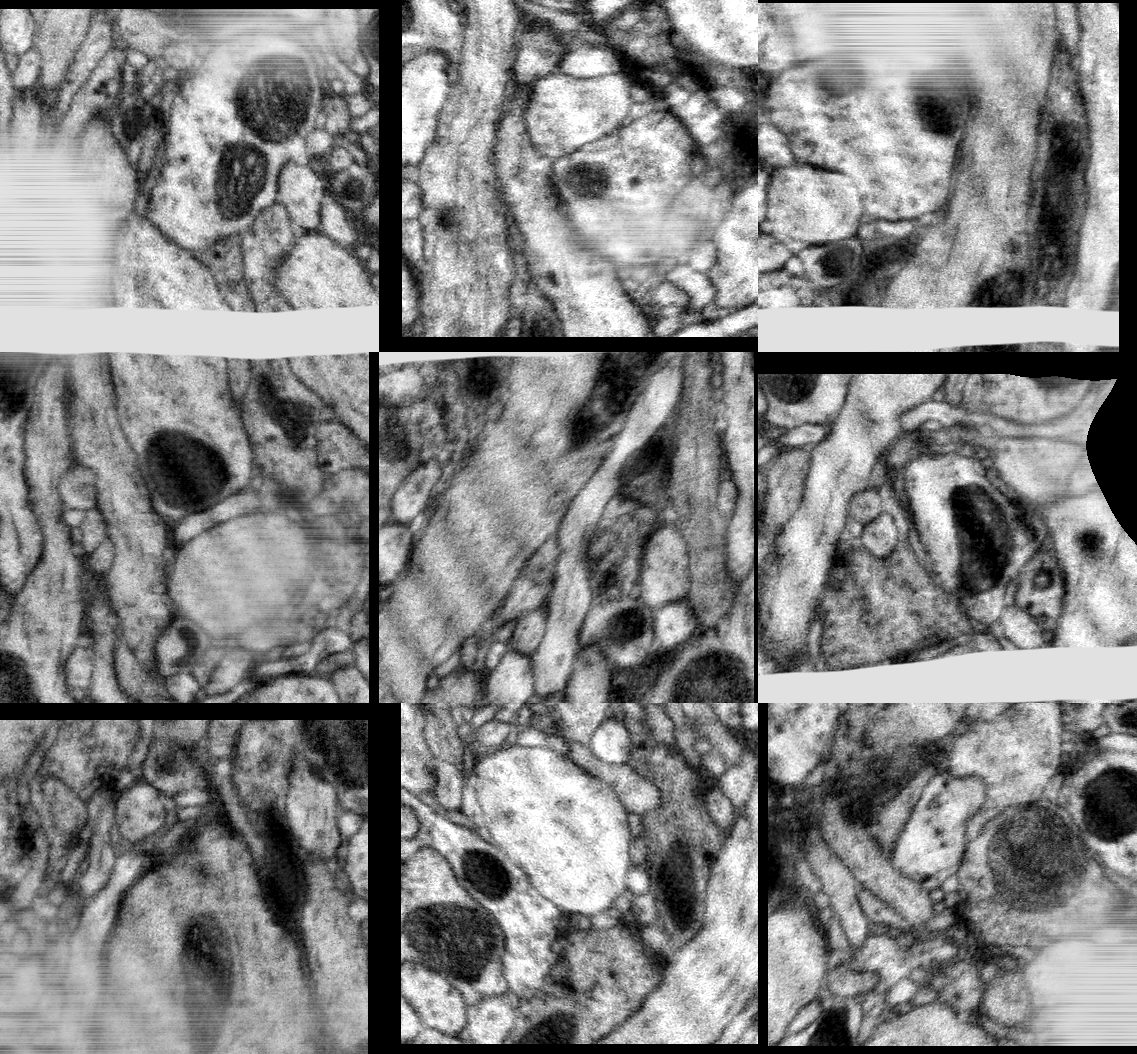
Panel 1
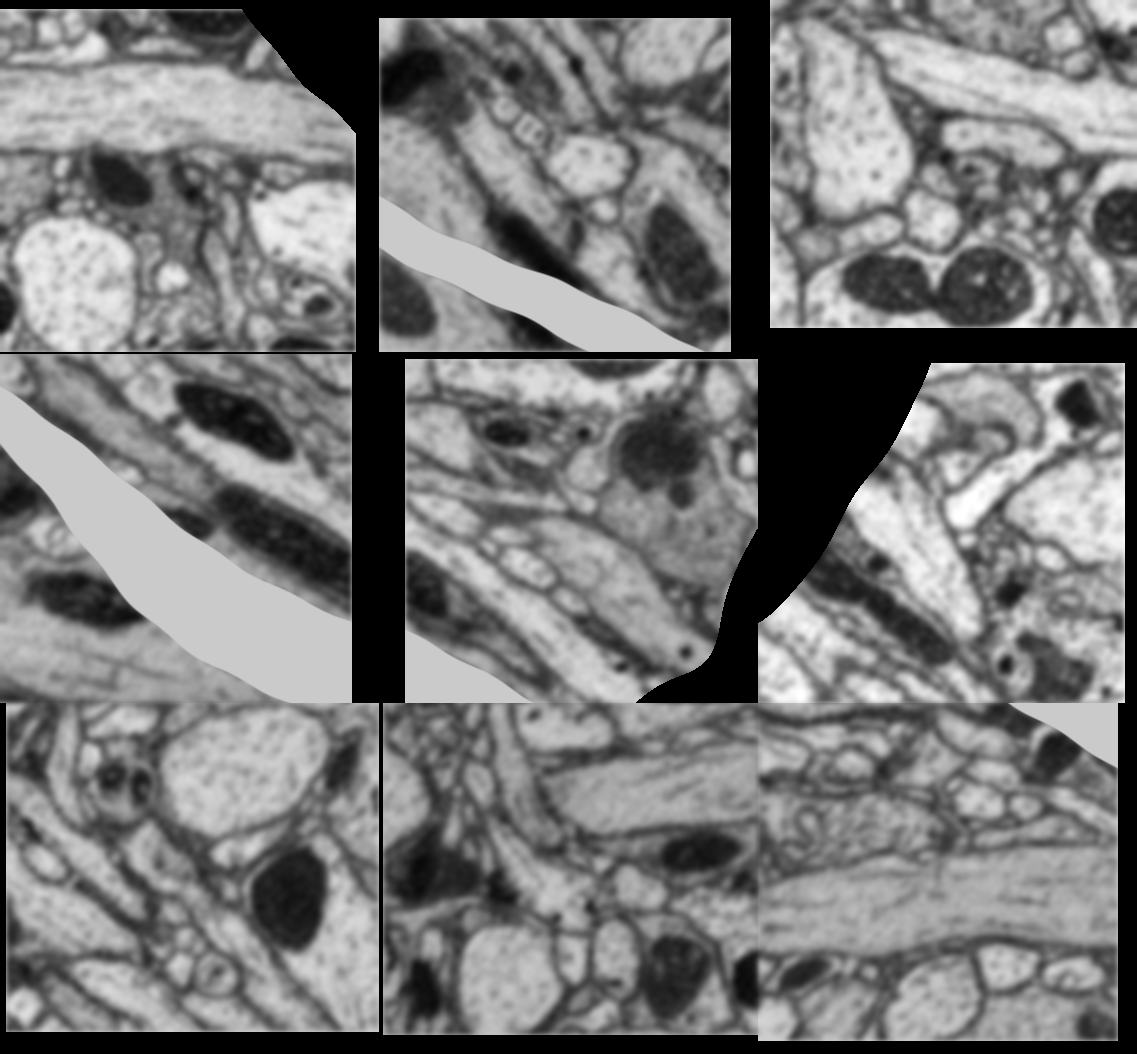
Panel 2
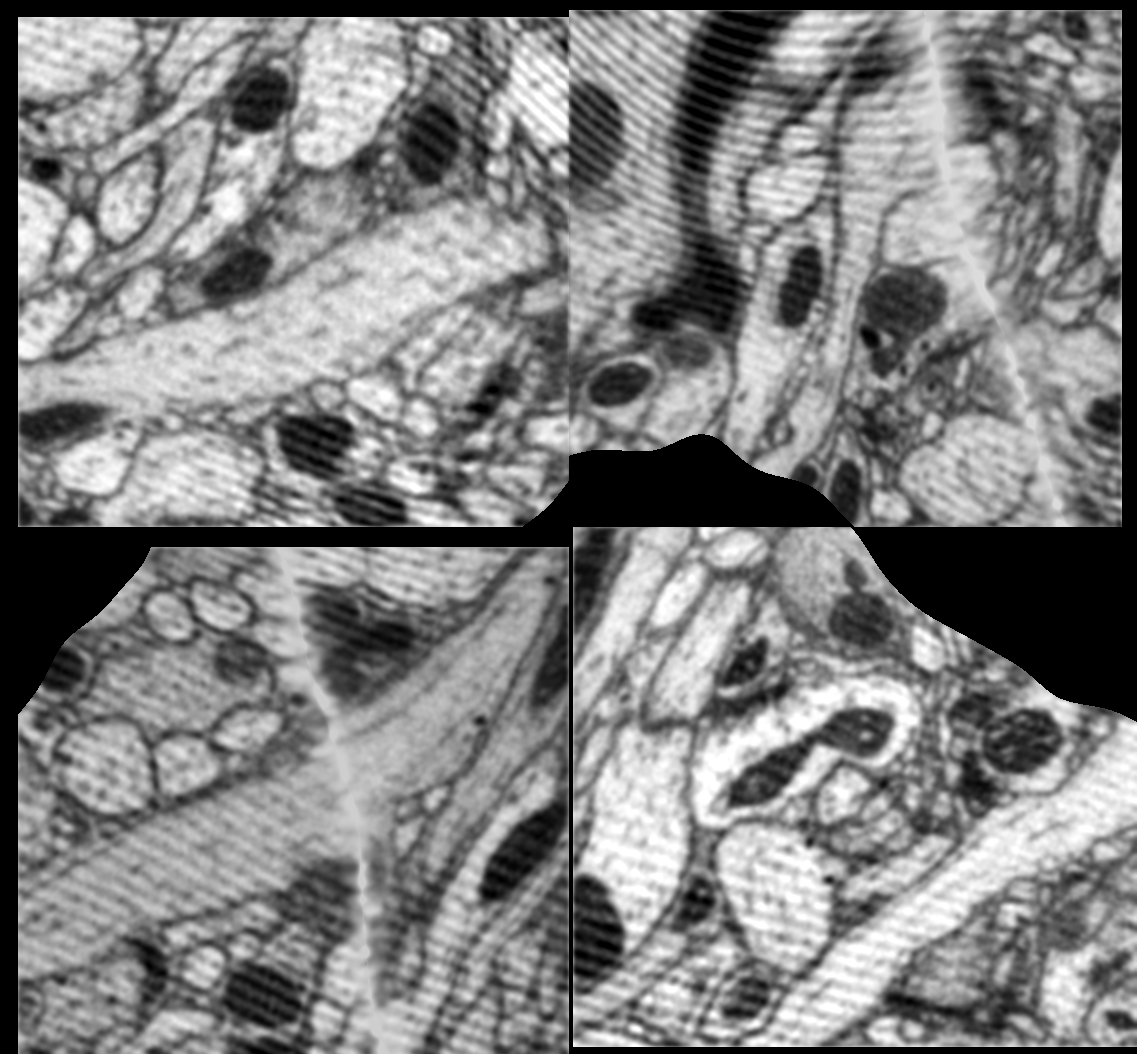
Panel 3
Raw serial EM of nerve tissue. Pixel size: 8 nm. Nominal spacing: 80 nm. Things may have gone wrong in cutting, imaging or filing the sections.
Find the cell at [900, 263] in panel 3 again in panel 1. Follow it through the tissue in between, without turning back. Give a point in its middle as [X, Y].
[571, 111]

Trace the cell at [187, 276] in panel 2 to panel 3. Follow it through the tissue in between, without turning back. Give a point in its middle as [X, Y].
[437, 41]

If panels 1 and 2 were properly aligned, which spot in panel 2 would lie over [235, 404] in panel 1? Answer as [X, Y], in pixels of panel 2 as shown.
[373, 880]

